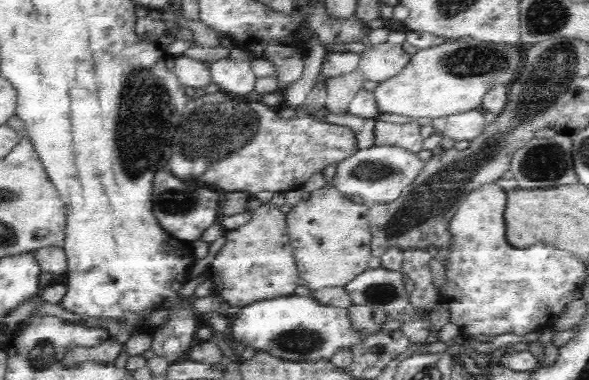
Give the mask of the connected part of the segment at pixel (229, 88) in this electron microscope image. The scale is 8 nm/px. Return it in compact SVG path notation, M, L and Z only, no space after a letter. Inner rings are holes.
M249 52L252 58L246 61L236 61L225 58L214 61L209 69L211 81L222 92L227 94L246 96L253 90L256 76L251 69L251 63L257 58L254 52Z

